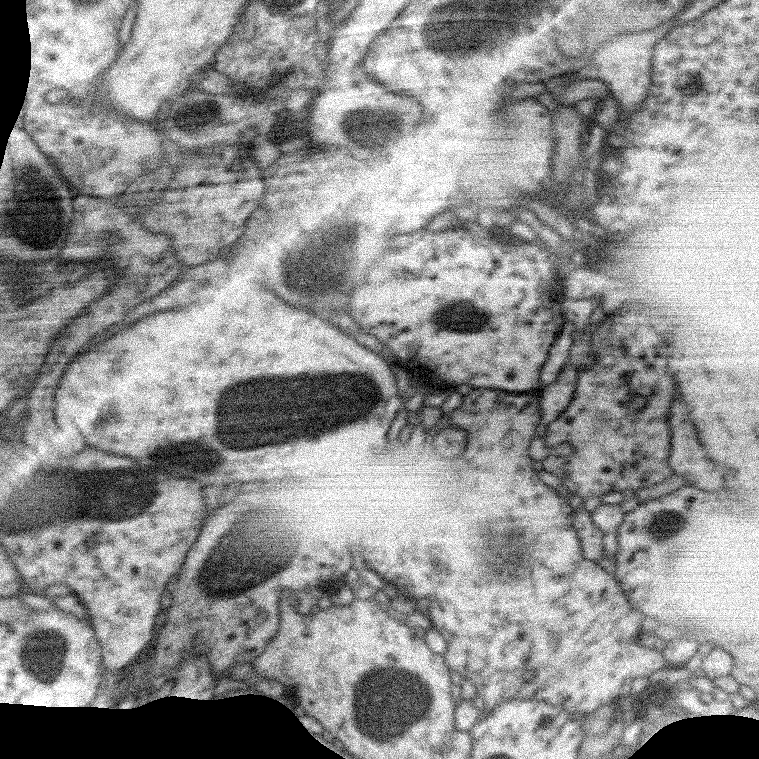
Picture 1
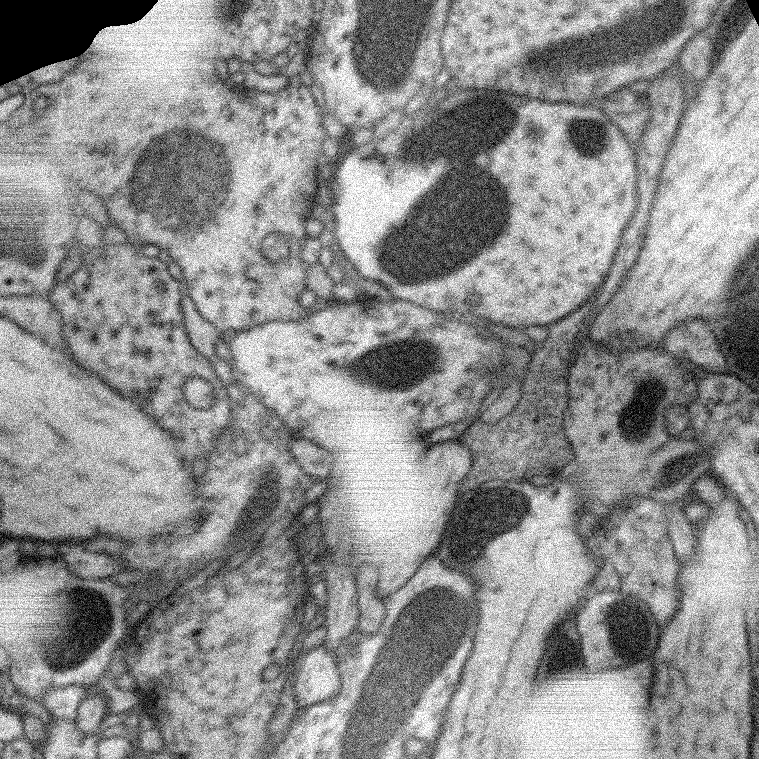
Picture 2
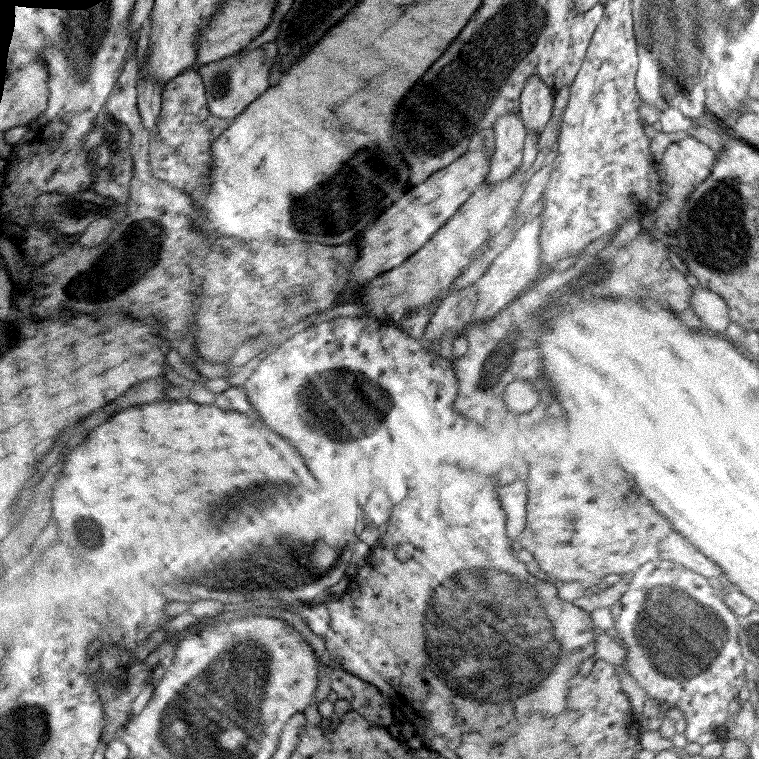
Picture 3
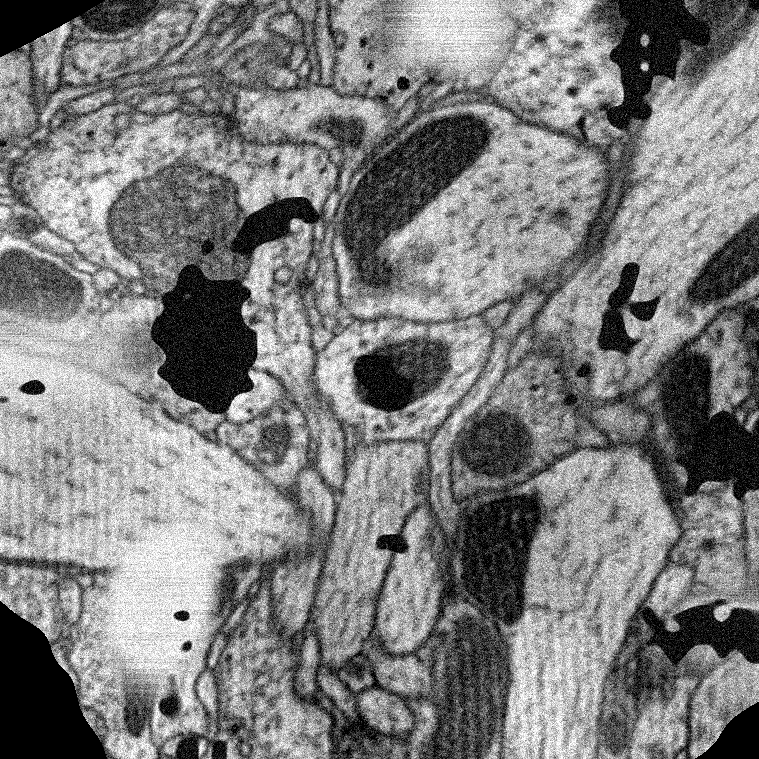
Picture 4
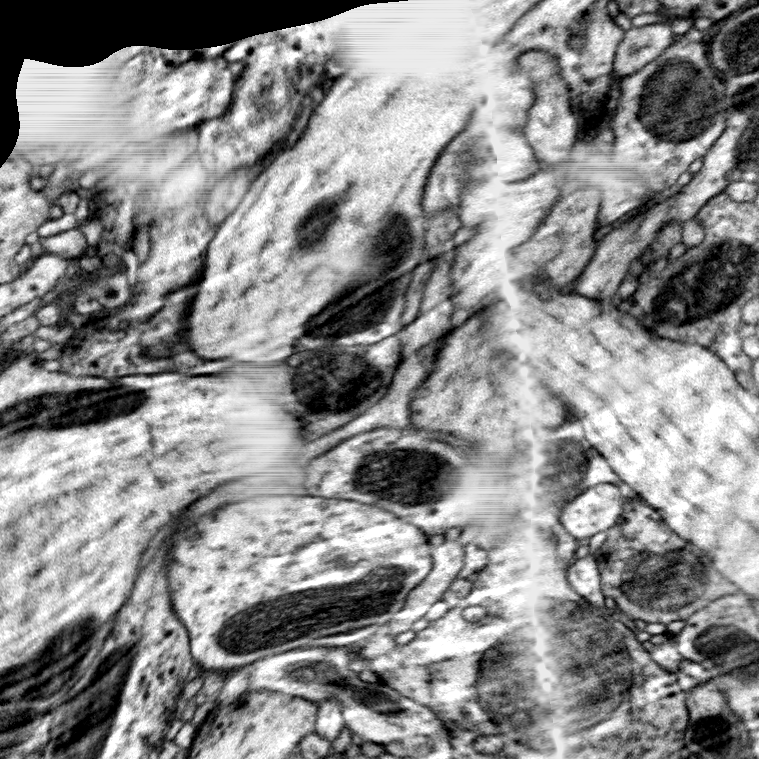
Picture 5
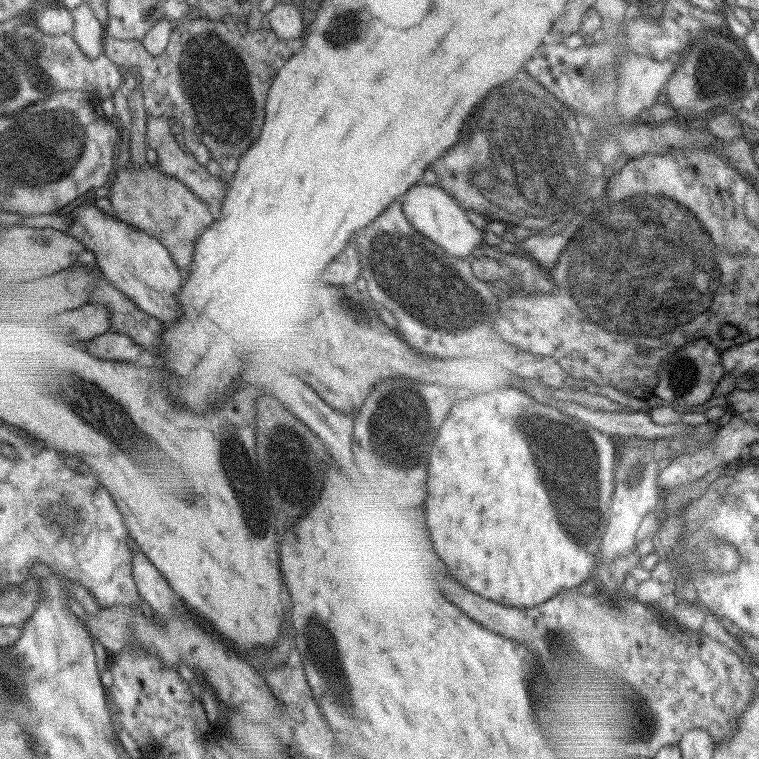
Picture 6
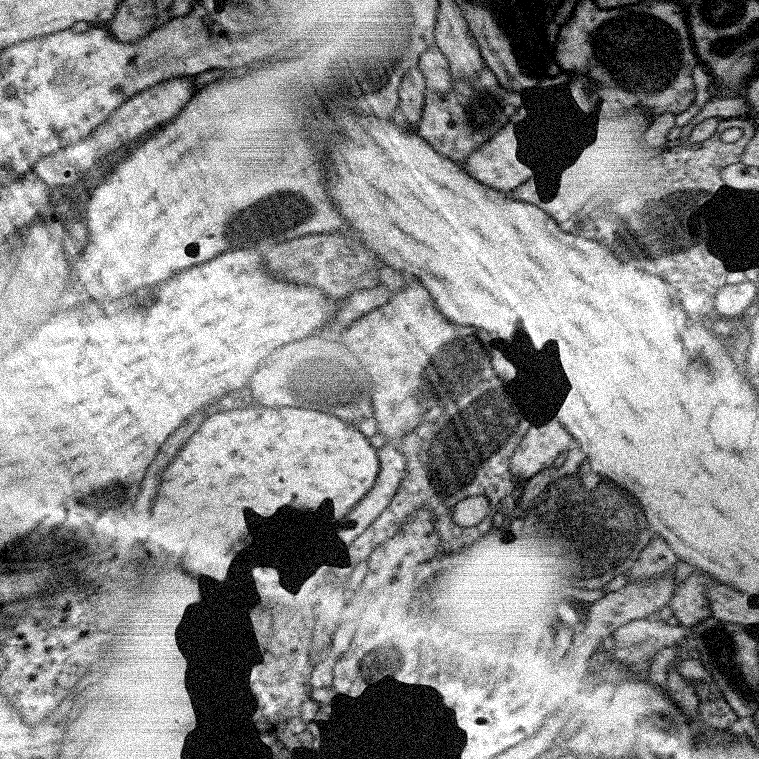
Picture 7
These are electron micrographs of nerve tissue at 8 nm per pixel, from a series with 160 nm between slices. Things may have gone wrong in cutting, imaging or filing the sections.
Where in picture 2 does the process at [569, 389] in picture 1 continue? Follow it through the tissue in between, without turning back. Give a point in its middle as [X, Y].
[199, 332]

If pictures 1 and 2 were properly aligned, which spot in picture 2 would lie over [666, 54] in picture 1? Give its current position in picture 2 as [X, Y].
[274, 698]

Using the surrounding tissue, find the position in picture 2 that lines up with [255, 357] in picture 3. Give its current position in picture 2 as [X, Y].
[514, 371]

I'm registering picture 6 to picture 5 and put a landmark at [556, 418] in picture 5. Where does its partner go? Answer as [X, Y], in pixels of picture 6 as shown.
[341, 255]

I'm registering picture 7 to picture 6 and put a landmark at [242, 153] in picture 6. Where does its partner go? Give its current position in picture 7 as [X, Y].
[609, 252]

